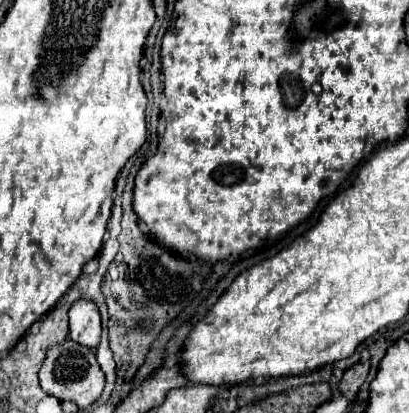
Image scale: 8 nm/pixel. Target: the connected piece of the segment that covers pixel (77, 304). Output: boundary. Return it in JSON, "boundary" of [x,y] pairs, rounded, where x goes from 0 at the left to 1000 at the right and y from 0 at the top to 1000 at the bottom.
{"boundary":[[[191,724],[166,748],[171,816],[235,850],[244,831],[244,758],[230,729]]]}

